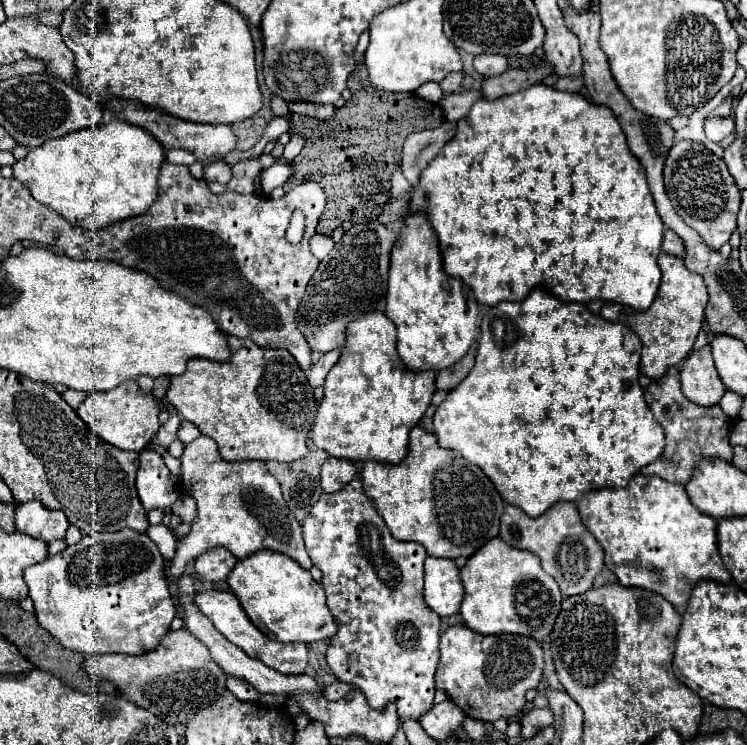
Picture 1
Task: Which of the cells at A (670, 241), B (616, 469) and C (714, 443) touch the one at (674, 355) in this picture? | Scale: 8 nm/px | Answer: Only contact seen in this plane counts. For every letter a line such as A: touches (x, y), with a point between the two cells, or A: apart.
A: touches (672, 255)
B: touches (628, 329)
C: touches (665, 371)

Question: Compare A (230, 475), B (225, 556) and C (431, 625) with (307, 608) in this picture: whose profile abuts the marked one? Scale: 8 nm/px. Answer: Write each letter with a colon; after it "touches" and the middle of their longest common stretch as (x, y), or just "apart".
A: touches (278, 553)
B: touches (232, 570)
C: touches (330, 610)

